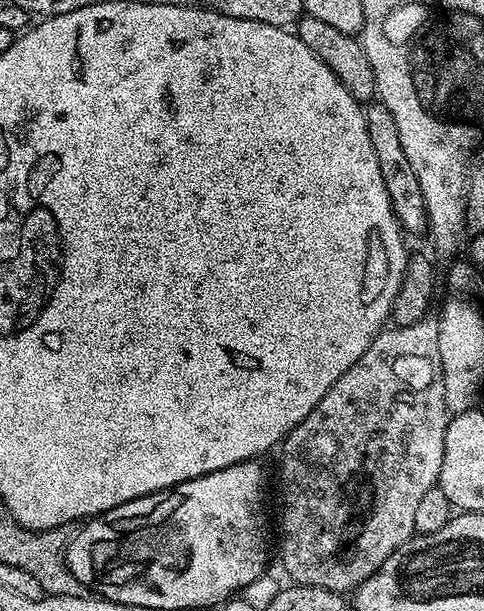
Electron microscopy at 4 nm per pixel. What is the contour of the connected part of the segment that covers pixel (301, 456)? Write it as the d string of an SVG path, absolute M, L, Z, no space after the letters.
M427 315L412 326L385 327L380 334L362 351L362 359L322 395L318 407L302 419L288 432L288 436L282 442L280 453L280 561L284 564L286 572L292 576L291 580L298 585L320 586L332 592L347 593L355 590L402 543L406 543L416 533L414 527L414 515L417 512L418 503L424 498L426 491L437 486L442 471L442 447L446 447L446 427L450 410L446 403L446 391L444 390L444 372L442 371L442 355L438 351L438 331L440 322L435 316Z

